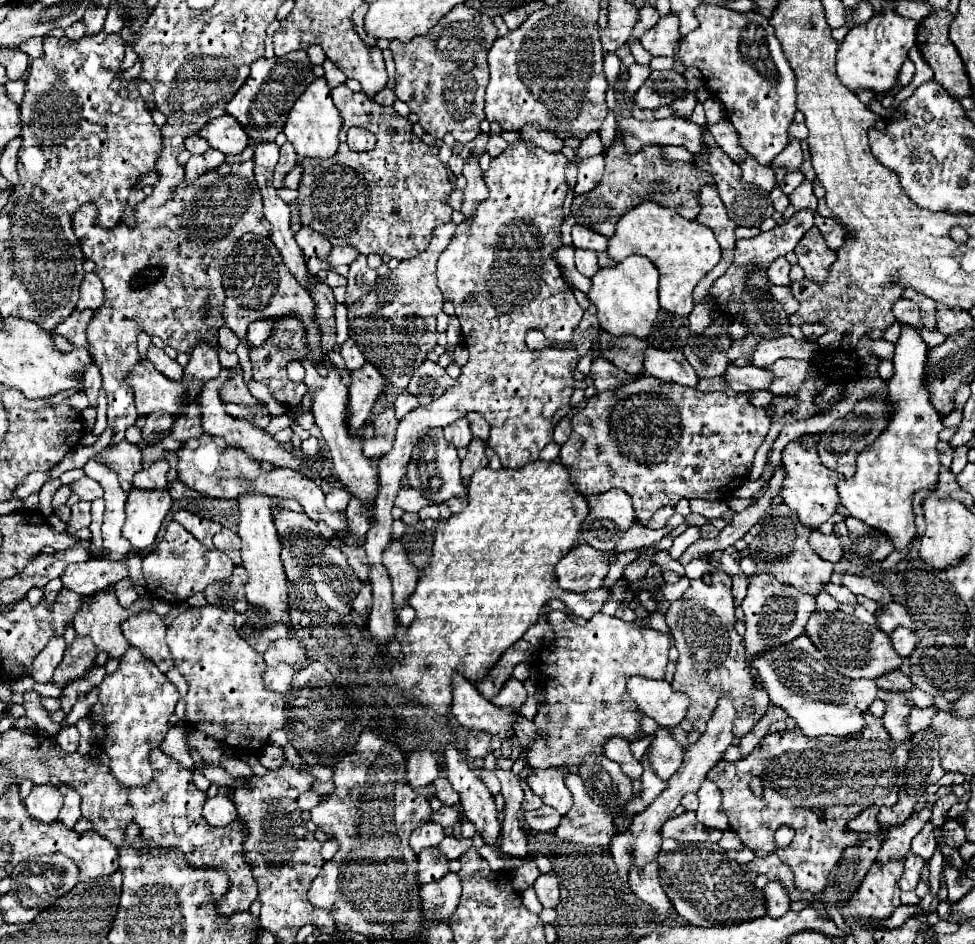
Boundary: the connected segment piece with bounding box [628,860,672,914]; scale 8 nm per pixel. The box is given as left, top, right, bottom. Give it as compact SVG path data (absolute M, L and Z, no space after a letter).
M652 860L648 862L642 870L638 870L634 864L630 866L630 872L628 872L628 882L630 882L630 888L632 892L642 898L644 902L648 902L658 914L670 914L672 912L672 904L660 884L660 878L658 878L658 862Z

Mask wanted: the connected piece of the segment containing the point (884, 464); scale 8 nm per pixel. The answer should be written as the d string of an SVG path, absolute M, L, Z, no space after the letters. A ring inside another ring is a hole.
M906 324L894 344L894 376L888 380L894 414L888 428L870 448L866 448L866 452L858 456L858 470L854 478L838 482L838 494L848 514L886 534L898 552L908 548L916 536L912 496L918 490L934 490L942 468L936 450L938 432L942 430L942 416L930 408L922 384L926 352L928 346L922 340L920 330Z

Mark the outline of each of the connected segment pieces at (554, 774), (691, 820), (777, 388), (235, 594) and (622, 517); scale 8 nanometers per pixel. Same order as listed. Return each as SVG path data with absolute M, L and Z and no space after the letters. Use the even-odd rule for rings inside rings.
M560 768L532 770L526 782L532 788L532 792L542 798L546 806L556 808L560 814L566 814L572 808L572 794L564 784Z
M684 812L682 816L666 820L660 834L662 838L674 838L678 842L706 842L706 840L718 842L722 838L720 830L698 824L694 812Z
M790 358L776 360L772 366L766 368L770 374L774 374L772 376L774 384L768 386L768 392L782 396L782 394L790 394L798 390L802 378L806 378L808 366L810 362L802 362L802 360L790 360Z
M236 566L228 580L210 584L204 590L204 598L212 606L232 608L236 612L246 612L248 610L248 602L246 602L246 596L244 596L246 580L248 580L246 570L242 566Z
M620 488L588 498L588 516L582 522L582 538L596 550L610 550L636 522L630 498Z

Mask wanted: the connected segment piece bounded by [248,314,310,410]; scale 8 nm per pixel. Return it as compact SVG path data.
M290 314L290 316L282 316L282 318L276 318L274 322L274 328L270 332L270 336L266 338L266 342L258 348L248 348L250 350L250 360L252 360L252 374L254 374L254 380L256 382L262 382L270 388L272 396L284 404L288 410L298 406L304 398L304 394L308 392L308 386L306 384L298 384L298 382L292 382L288 380L286 366L290 362L300 362L300 360L310 360L310 352L308 352L308 346L306 344L300 344L300 318Z

